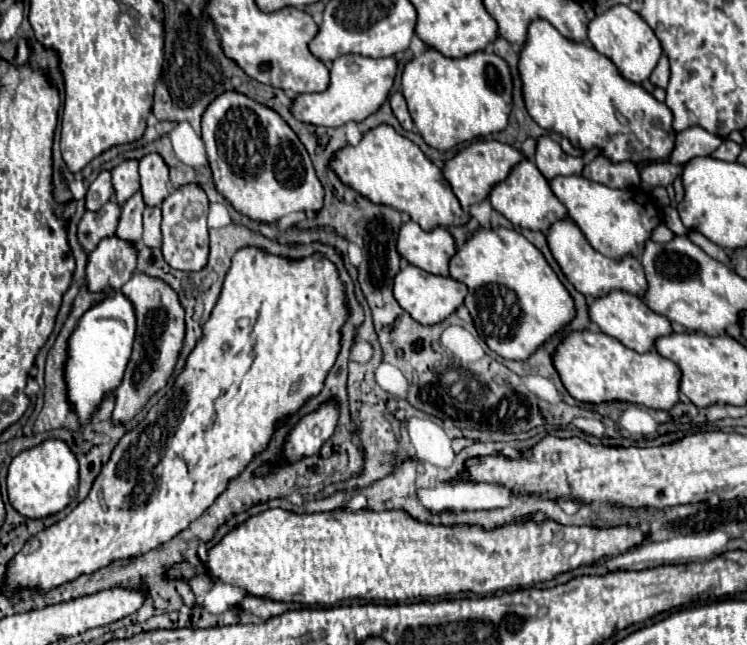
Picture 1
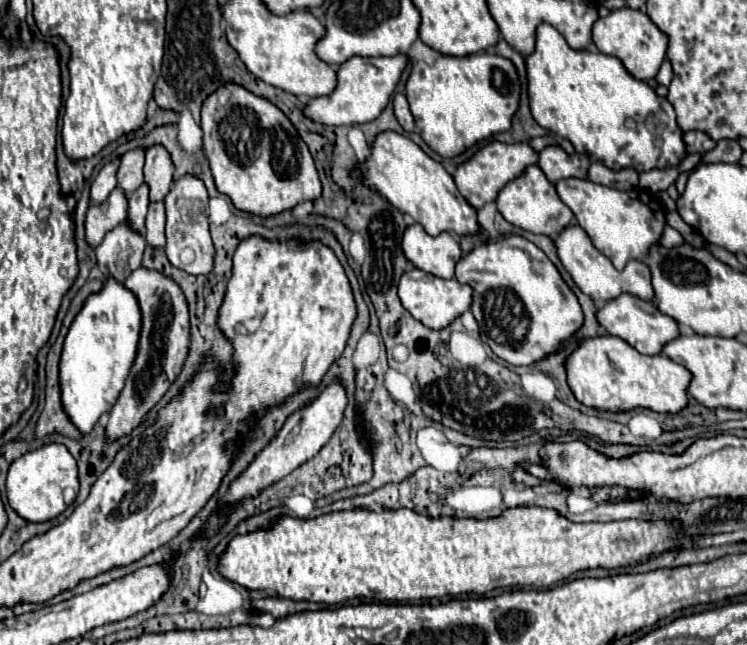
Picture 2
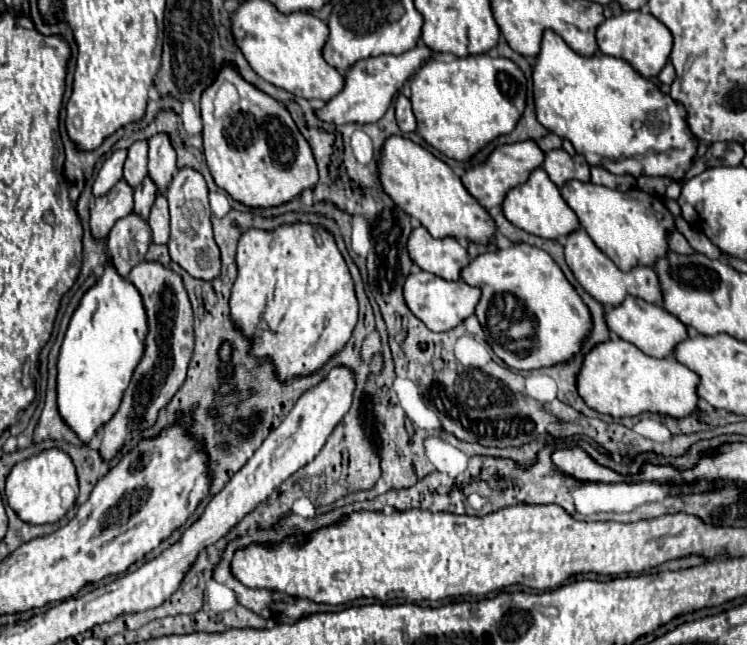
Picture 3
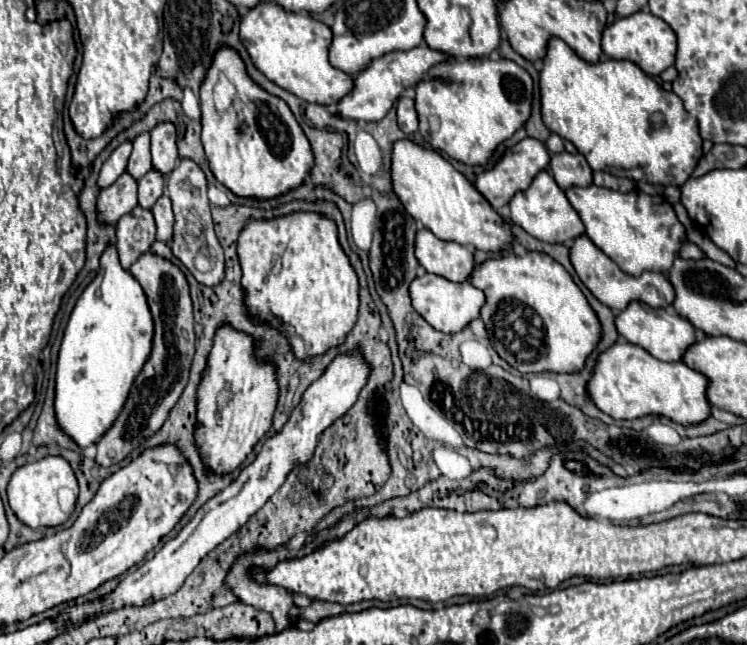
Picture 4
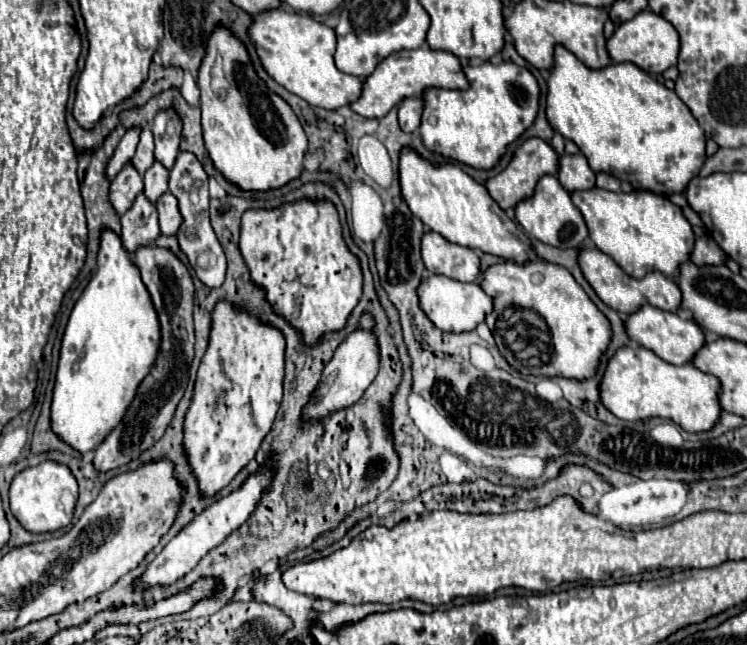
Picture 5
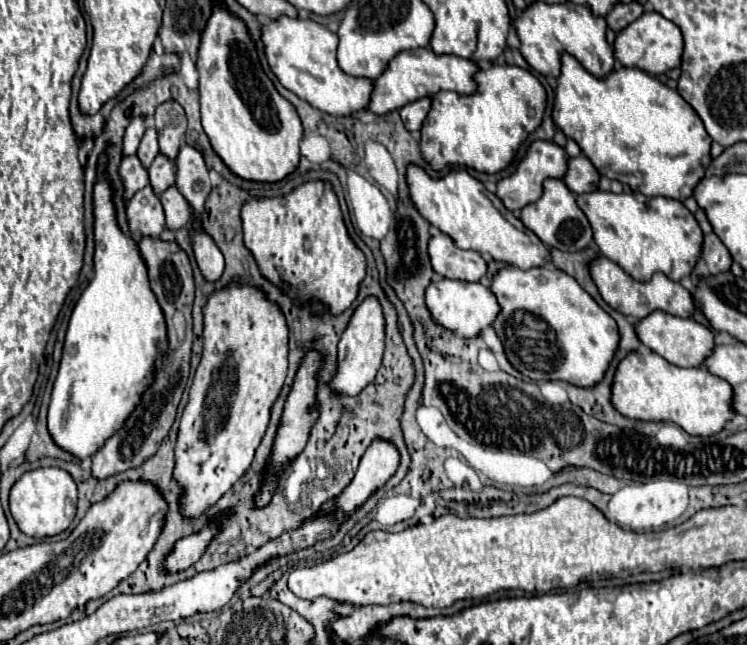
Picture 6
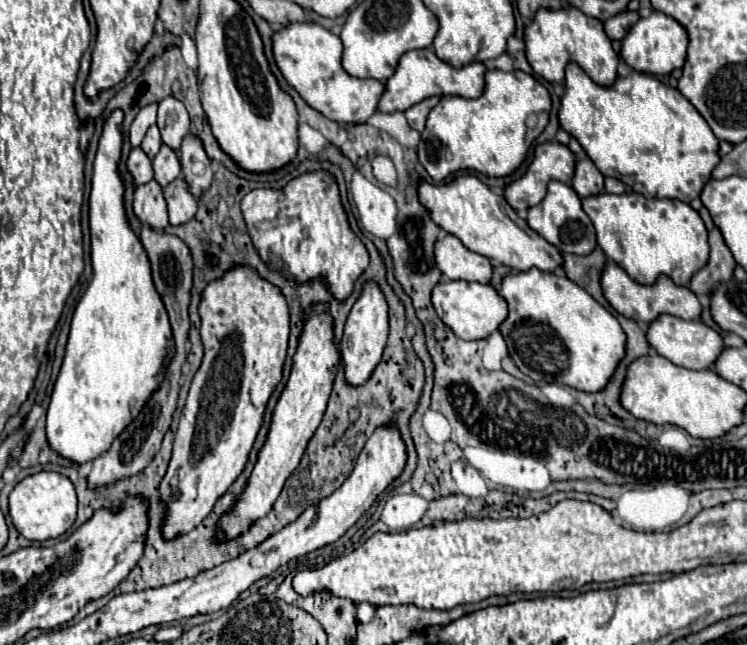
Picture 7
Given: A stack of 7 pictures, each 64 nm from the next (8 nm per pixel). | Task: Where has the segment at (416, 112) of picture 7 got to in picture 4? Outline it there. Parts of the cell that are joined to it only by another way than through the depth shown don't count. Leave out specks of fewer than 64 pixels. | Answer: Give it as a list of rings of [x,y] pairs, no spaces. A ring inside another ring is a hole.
[[[402,96],[398,100],[398,126],[404,134],[412,134],[418,130],[418,116],[416,116],[416,110],[414,110],[414,100],[412,98],[406,98]]]

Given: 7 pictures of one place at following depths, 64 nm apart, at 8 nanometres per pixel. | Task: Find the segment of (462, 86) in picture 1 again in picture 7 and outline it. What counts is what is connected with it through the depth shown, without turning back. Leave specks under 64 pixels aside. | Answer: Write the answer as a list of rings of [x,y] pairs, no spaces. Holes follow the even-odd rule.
[[[522,70],[484,74],[484,92],[478,98],[442,96],[430,110],[418,160],[434,180],[444,180],[458,170],[476,170],[486,176],[508,176],[524,160],[532,140],[548,124],[552,100],[548,90]]]

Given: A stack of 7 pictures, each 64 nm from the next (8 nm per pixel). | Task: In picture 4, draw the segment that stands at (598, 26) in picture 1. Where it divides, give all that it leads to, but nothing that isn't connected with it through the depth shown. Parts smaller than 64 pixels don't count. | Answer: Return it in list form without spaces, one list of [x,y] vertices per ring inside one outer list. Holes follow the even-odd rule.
[[[638,10],[638,12],[630,14],[630,16],[616,18],[612,24],[608,24],[602,30],[602,52],[608,58],[614,58],[614,60],[624,58],[624,60],[634,62],[648,76],[658,76],[668,66],[674,64],[676,34],[658,16],[654,16],[650,12],[644,12],[644,10]]]

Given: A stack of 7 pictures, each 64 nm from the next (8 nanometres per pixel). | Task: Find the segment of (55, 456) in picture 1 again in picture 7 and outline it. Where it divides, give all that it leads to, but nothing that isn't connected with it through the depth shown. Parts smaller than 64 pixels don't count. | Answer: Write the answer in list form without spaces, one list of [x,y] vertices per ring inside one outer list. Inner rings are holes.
[[[42,470],[26,476],[10,492],[10,516],[16,530],[28,540],[50,540],[62,536],[76,520],[76,490],[70,478],[58,472]]]

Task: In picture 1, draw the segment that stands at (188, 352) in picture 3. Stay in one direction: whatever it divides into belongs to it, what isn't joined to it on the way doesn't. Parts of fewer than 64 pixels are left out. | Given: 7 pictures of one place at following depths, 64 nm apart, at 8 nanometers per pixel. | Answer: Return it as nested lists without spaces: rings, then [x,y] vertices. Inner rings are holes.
[[[134,274],[120,292],[132,302],[134,314],[136,314],[136,338],[132,346],[132,356],[126,366],[124,378],[118,384],[116,392],[116,408],[112,412],[112,420],[116,422],[128,422],[138,414],[138,410],[146,404],[146,400],[158,392],[162,386],[166,386],[180,346],[184,338],[184,308],[178,302],[176,292],[168,288],[162,280],[152,280],[144,274]]]

